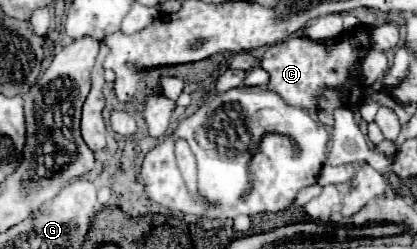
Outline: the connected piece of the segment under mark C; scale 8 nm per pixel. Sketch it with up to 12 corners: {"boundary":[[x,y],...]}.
{"boundary":[[358,27],[338,45],[292,37],[260,65],[268,89],[316,111],[324,89],[358,99],[360,59],[370,41]]}

